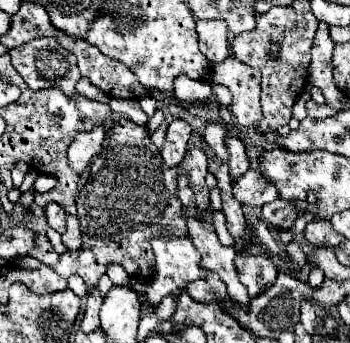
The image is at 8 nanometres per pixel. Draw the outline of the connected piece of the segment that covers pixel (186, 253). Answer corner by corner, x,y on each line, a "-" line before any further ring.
155,237
151,245
157,263
153,283
147,287
147,299
153,307
157,307
165,295
207,277
207,271
199,263
201,255
189,237

